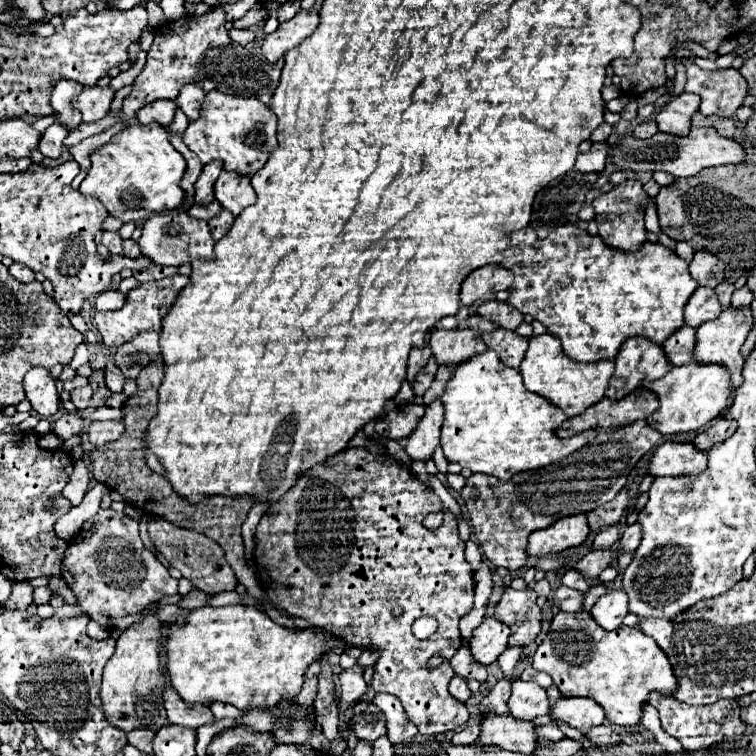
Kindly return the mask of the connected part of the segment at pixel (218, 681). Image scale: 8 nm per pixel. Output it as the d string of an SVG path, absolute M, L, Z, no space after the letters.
M243 604L226 605L222 607L212 607L206 605L206 607L200 607L200 609L194 609L186 621L180 625L180 629L172 627L170 635L168 635L168 643L166 643L166 653L168 653L168 673L170 673L170 681L174 685L174 689L178 691L178 695L186 701L186 703L212 703L212 701L222 701L222 703L232 703L234 707L238 709L248 709L248 707L272 707L276 705L280 699L284 699L286 695L290 697L296 697L302 689L302 683L304 683L304 673L306 669L314 663L314 661L320 661L320 657L324 655L326 649L336 649L336 647L344 647L344 643L336 637L332 637L330 633L326 631L312 631L312 629L288 629L288 627L282 627L278 623L274 623L266 613L254 609L254 606L247 606Z

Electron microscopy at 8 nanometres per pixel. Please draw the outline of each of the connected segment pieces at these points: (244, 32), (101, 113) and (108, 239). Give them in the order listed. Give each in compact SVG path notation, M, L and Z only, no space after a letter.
M230 29L228 31L228 35L230 35L230 39L234 41L234 43L240 43L240 45L248 45L252 39L254 39L254 31L252 29Z
M86 87L74 101L74 107L82 113L84 123L94 123L108 115L114 89L110 87Z
M104 231L102 243L110 249L112 255L120 255L120 253L122 253L122 237L120 237L118 233L108 233L108 231Z

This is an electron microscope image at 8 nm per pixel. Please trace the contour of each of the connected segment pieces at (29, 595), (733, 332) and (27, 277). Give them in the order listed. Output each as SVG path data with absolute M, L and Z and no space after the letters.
M16 581L12 587L12 595L4 605L4 609L18 609L24 611L34 601L34 587L26 581Z
M732 305L728 309L724 309L720 313L720 317L716 317L716 321L704 323L696 329L696 349L694 349L694 361L698 363L720 363L726 365L728 371L732 373L732 387L738 387L740 381L744 381L742 377L742 365L744 365L744 357L740 353L748 333L752 329L752 309L732 309Z
M12 263L8 269L10 269L10 275L12 275L14 279L18 279L20 283L32 283L32 281L34 281L34 271L28 269L26 265Z

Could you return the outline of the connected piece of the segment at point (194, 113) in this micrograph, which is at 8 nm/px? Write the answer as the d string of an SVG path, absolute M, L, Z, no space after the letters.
M186 85L184 89L180 89L180 95L176 99L178 107L188 115L190 121L198 119L202 101L204 101L204 89L200 89L200 85Z

